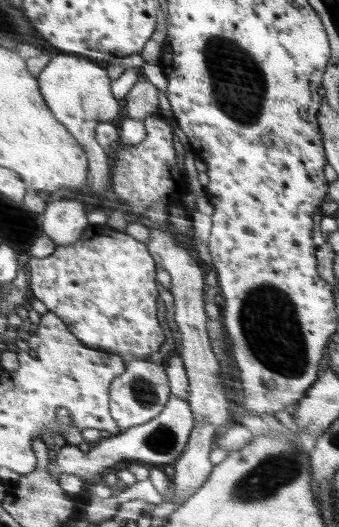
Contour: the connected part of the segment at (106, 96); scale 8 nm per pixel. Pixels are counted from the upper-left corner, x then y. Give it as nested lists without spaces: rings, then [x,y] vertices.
[[[56,55],[36,76],[42,97],[57,120],[61,121],[86,148],[91,175],[88,187],[94,189],[92,194],[96,197],[102,197],[103,191],[108,189],[108,181],[111,181],[111,155],[96,141],[95,127],[100,122],[114,122],[114,117],[118,115],[118,101],[112,93],[111,80],[105,65],[88,61],[78,55]]]

